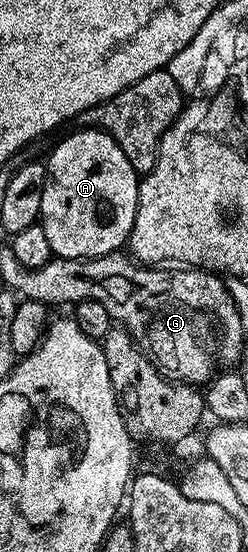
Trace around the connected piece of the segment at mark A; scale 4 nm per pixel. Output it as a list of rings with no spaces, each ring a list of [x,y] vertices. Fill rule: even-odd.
[[[79,127],[76,130],[64,141],[57,142],[51,158],[46,158],[47,182],[41,195],[39,221],[45,227],[45,236],[49,238],[49,247],[54,256],[83,261],[86,257],[118,253],[128,244],[133,219],[137,215],[141,177],[133,163],[125,159],[125,151],[113,143],[108,133],[94,127]]]

